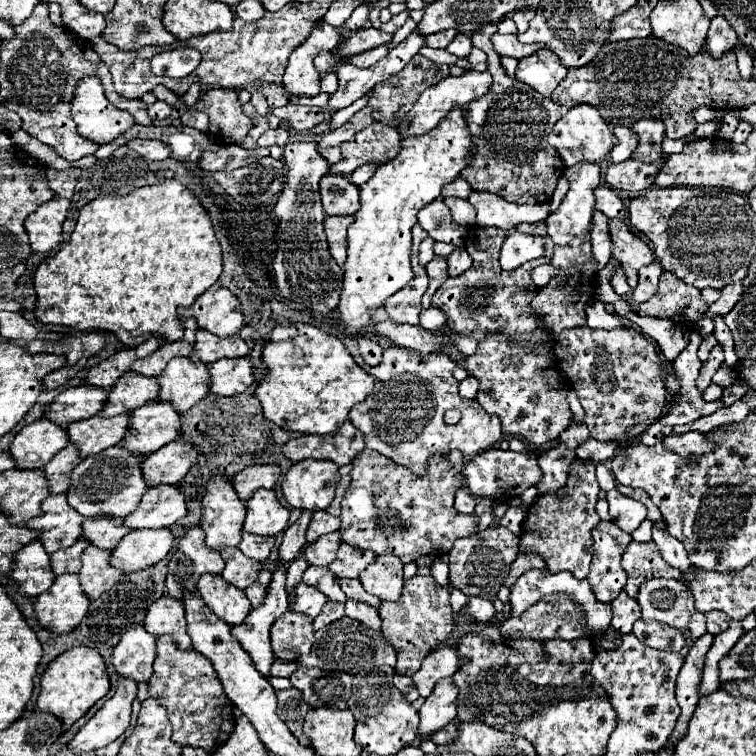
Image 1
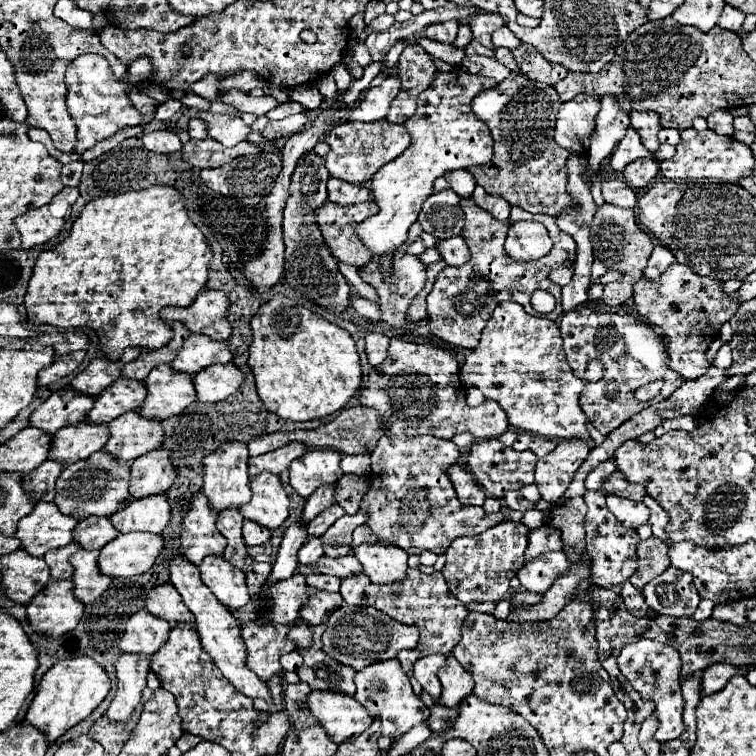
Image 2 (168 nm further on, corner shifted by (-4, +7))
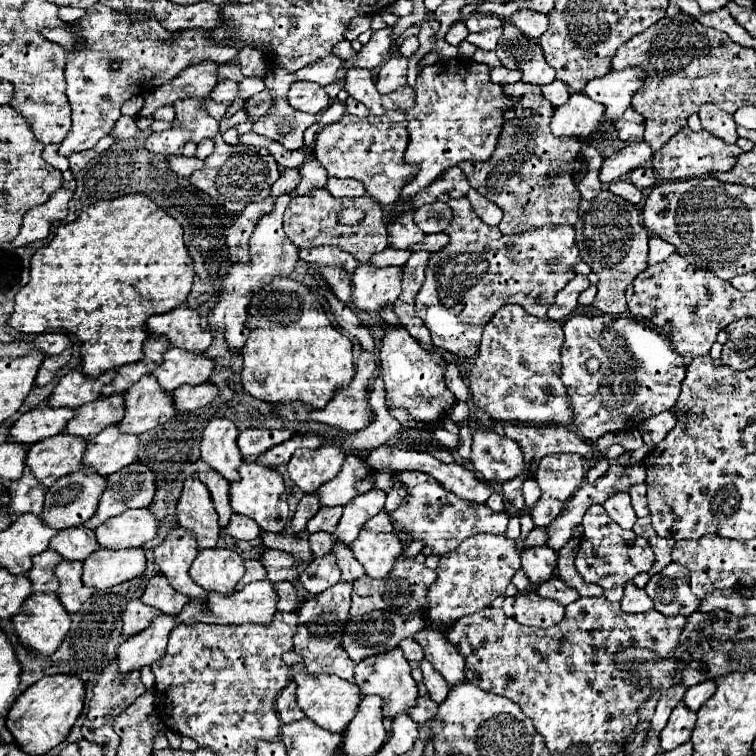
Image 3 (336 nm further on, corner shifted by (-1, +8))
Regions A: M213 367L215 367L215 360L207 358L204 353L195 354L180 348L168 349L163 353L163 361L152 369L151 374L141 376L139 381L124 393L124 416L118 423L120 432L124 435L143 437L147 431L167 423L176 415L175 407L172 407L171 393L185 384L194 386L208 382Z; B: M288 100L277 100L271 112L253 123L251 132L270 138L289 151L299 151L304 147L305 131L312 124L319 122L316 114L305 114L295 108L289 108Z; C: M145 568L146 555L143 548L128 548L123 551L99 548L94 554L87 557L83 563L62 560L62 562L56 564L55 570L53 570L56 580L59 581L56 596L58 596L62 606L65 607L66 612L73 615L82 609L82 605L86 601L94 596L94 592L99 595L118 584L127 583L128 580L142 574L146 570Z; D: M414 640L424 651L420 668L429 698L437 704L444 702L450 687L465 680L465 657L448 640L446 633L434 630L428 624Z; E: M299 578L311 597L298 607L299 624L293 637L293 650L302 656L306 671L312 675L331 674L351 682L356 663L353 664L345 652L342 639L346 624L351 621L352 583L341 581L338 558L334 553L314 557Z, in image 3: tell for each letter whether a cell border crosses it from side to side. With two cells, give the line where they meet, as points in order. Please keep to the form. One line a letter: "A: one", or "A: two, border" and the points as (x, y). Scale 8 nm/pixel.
A: two, border (151, 373), (158, 386), (164, 392), (166, 391), (170, 394)
B: one
C: two, border (82, 563), (79, 579), (84, 586), (88, 586), (93, 592)
D: two, border (424, 657), (438, 672), (449, 687)
E: two, border (340, 581), (325, 589), (311, 596)

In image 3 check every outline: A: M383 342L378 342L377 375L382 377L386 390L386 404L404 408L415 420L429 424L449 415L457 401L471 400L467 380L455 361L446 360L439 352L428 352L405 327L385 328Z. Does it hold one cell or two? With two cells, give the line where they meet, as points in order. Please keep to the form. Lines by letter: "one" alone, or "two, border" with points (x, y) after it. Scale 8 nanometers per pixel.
A: two, border (449, 361), (443, 370), (444, 384), (458, 400)

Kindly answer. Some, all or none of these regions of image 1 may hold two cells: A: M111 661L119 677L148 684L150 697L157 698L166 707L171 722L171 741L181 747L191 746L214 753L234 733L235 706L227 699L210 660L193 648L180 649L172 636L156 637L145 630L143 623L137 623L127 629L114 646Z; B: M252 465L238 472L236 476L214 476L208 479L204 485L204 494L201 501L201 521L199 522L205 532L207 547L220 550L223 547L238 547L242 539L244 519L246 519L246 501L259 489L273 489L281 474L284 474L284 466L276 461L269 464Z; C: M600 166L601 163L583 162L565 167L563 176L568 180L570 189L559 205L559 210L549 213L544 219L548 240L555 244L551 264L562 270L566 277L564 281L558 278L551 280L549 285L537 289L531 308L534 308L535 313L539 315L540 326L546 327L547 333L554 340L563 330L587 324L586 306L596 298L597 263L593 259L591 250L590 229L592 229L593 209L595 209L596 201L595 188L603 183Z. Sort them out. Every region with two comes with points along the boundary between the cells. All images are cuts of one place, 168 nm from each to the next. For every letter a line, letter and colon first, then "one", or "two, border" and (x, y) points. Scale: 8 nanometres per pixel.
A: two, border (158, 637), (156, 641), (156, 654), (152, 662), (152, 672), (149, 680), (146, 682)
B: two, border (233, 477), (233, 489), (237, 497), (244, 503)
C: one

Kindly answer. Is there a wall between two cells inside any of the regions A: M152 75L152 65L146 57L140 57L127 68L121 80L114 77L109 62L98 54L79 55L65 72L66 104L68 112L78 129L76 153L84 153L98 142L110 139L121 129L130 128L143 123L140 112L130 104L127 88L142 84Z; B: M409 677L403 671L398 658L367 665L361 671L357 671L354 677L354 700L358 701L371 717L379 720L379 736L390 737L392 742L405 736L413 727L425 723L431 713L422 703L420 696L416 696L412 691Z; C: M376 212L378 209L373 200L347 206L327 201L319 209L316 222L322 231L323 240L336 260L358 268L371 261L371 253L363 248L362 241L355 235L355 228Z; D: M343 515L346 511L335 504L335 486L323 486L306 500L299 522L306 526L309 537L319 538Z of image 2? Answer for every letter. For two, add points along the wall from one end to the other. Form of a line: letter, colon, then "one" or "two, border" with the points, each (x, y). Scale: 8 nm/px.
A: one
B: one
C: one
D: two, border (334, 504), (322, 510), (306, 526)

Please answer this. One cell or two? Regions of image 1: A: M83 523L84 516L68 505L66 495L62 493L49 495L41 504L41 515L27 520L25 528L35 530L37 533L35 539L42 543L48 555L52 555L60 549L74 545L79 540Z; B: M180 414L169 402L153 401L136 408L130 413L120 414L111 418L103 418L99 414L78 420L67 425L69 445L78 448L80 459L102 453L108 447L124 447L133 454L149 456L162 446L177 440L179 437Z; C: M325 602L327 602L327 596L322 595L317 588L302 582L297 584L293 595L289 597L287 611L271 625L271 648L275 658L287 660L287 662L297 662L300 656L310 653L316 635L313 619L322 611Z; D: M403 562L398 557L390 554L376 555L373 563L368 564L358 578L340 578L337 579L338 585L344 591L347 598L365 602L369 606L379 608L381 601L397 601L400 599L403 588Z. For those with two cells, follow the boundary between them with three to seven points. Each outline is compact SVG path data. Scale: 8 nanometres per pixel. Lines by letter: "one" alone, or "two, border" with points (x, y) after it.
A: one
B: two, border (129, 413), (125, 432), (118, 444)
C: two, border (288, 608), (304, 613), (312, 619)
D: two, border (358, 577), (361, 585), (380, 601)

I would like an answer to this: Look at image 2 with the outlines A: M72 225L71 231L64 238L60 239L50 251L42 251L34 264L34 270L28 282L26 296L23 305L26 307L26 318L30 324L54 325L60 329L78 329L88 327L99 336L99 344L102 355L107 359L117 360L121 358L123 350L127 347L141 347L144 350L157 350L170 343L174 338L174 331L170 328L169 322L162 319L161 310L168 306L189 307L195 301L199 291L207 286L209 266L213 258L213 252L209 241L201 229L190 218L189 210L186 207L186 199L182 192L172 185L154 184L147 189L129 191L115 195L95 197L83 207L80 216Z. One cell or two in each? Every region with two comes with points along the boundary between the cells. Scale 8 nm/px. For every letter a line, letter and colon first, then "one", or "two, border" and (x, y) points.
A: one

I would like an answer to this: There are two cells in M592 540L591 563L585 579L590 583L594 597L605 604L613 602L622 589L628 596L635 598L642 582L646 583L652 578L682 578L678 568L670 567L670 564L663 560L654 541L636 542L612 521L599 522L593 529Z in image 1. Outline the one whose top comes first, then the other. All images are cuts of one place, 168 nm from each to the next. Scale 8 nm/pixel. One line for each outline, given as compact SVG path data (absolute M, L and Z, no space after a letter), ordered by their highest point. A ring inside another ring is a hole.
M601 521L593 529L591 563L585 579L590 583L594 597L605 604L613 602L627 584L627 572L621 561L632 539L612 521Z
M632 539L622 555L621 564L627 572L627 584L623 589L632 598L638 594L642 582L646 583L652 578L682 578L678 568L670 567L663 560L654 541L636 542Z

